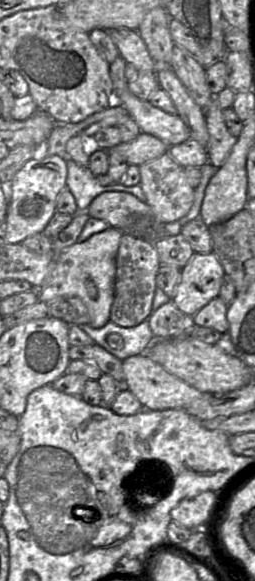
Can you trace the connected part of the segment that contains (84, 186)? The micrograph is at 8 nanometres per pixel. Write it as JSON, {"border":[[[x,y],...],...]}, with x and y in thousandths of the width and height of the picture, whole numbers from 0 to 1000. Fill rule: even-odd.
{"border":[[[263,274],[259,324],[290,337],[306,363],[337,365],[365,343],[408,330],[498,330],[525,336],[553,348],[573,349],[573,337],[545,317],[486,320],[459,313],[400,320],[384,315],[376,305],[345,287],[314,286],[286,275]]]}

